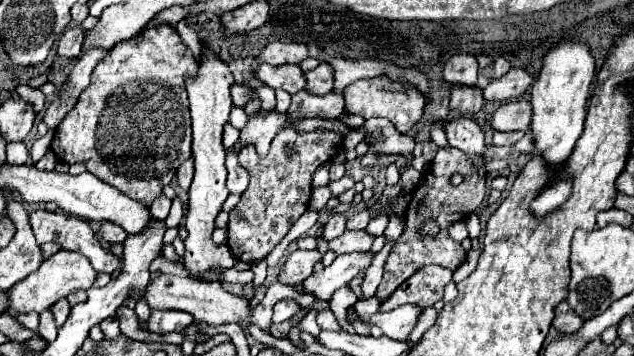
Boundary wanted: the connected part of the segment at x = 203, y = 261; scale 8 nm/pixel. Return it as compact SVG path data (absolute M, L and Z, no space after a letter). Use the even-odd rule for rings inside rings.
M203 45L199 69L195 75L185 77L185 89L189 95L191 105L191 119L193 119L193 161L195 161L195 177L189 187L189 207L185 213L185 227L187 227L187 239L185 243L185 255L183 265L187 271L191 271L193 277L203 279L207 271L211 269L229 269L235 265L235 257L231 255L231 249L227 245L213 243L211 235L215 231L215 219L221 213L221 205L225 203L229 191L225 187L225 147L221 143L223 139L223 127L229 123L229 113L233 109L229 87L233 83L233 75L229 67L217 57L215 51L211 51L207 45Z

